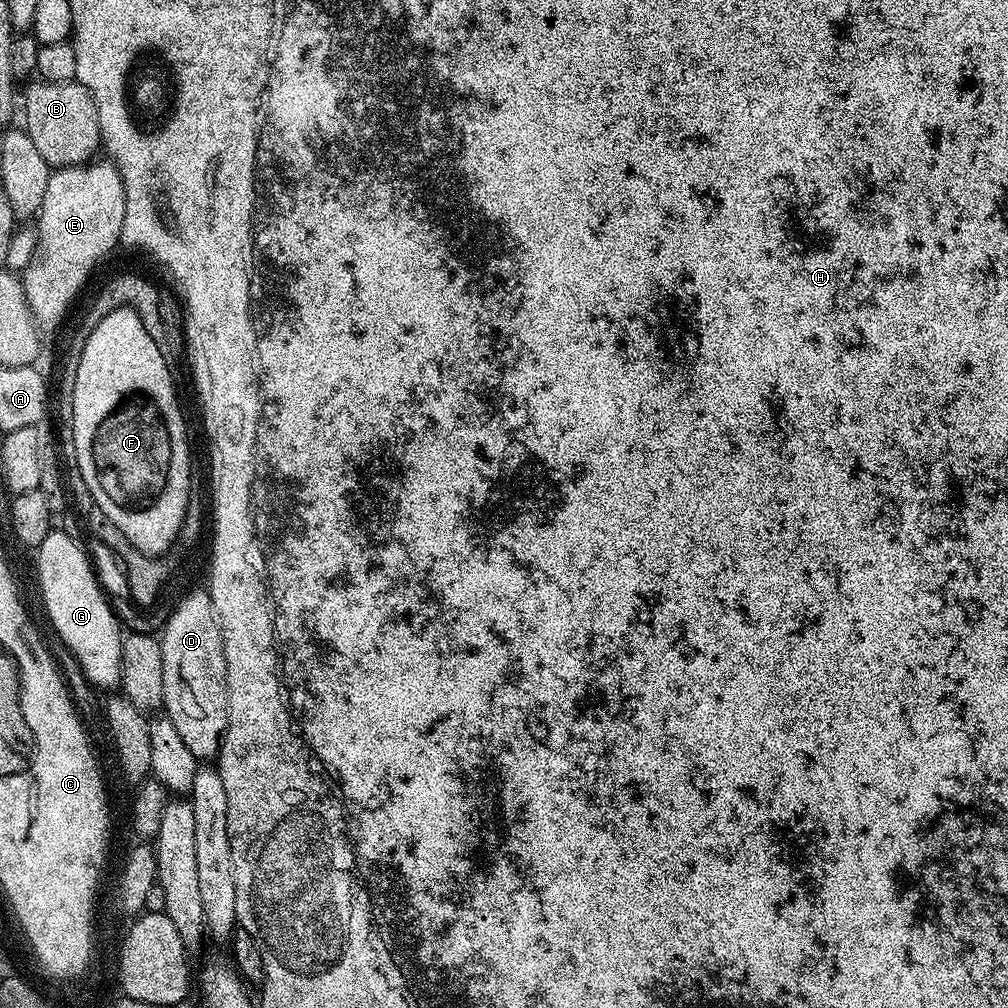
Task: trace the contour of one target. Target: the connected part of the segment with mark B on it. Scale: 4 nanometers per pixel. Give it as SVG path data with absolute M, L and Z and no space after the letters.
M39 78L33 79L28 85L29 88L22 92L22 124L30 134L34 147L40 151L42 158L46 158L49 169L89 163L101 147L98 106L90 90L79 82L59 84Z

